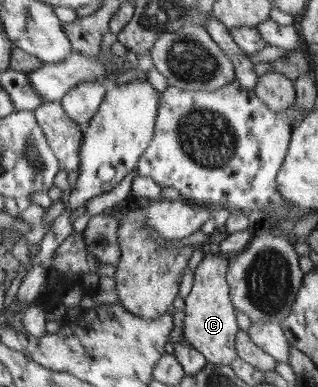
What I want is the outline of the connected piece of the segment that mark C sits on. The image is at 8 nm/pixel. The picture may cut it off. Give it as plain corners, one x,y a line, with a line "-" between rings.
221,253
203,256
194,273
192,290
184,299
183,336
200,354
204,355
207,362
212,364
227,365
238,357
236,335
239,329
235,308
229,295
230,287
226,280
231,257

